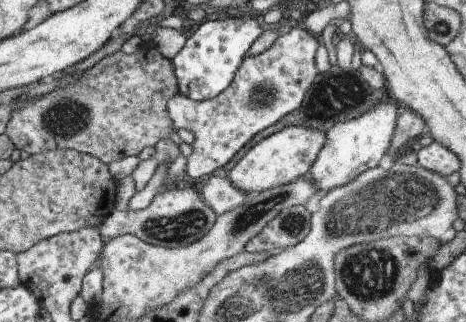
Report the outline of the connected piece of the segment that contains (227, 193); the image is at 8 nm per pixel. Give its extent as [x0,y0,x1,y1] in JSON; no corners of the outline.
[204,176,250,213]

